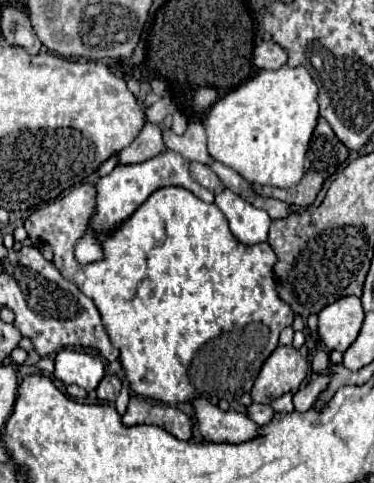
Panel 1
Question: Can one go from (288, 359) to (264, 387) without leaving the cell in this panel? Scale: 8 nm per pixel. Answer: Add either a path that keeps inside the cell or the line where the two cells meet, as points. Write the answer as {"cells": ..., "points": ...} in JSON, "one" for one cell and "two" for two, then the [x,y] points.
{"cells":"one","points":[[273,365]]}

